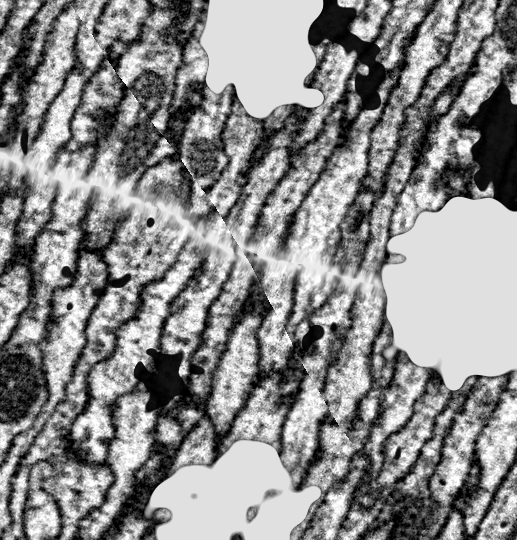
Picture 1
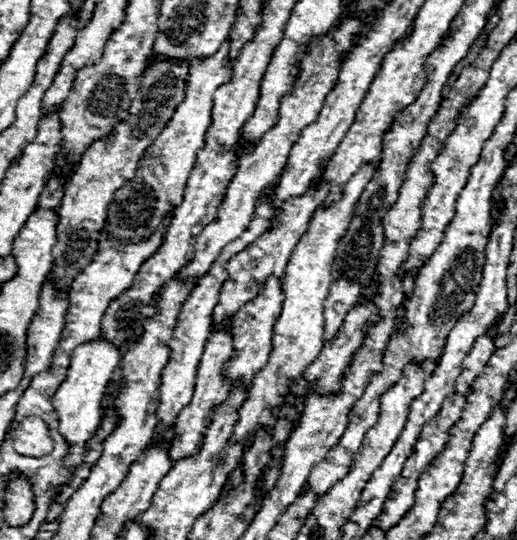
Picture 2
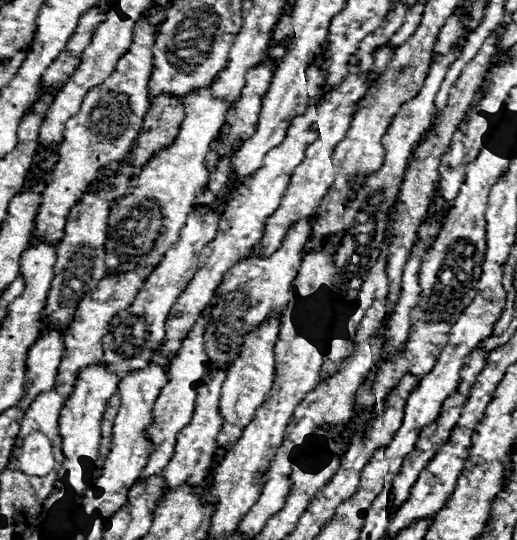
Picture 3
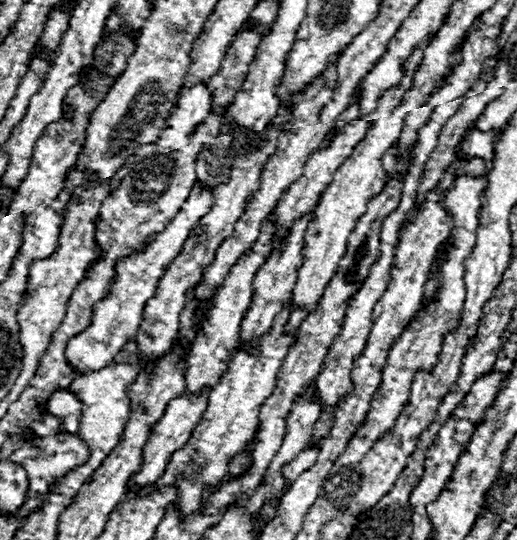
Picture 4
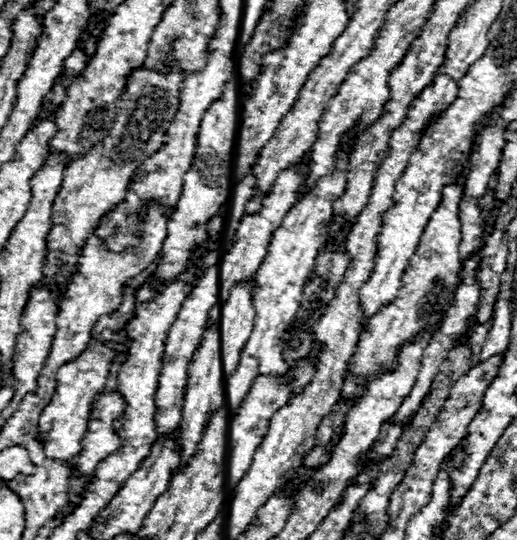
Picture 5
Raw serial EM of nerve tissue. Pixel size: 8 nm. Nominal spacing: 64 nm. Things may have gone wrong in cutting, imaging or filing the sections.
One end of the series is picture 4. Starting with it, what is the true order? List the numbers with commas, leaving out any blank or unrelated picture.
4, 1, 5, 2, 3

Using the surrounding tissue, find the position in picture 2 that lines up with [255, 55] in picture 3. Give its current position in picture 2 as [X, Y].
[249, 36]

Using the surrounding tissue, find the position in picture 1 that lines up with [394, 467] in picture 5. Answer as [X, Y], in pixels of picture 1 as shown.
[431, 450]

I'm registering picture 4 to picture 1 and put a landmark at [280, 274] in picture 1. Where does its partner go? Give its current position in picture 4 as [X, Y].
[273, 283]

